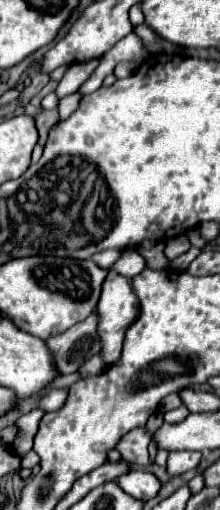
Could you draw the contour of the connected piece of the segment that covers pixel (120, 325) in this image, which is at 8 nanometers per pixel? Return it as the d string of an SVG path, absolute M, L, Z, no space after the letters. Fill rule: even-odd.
M109 271L101 301L97 305L97 335L101 341L101 359L105 365L111 365L119 359L125 329L137 319L137 295L129 289L129 279Z

